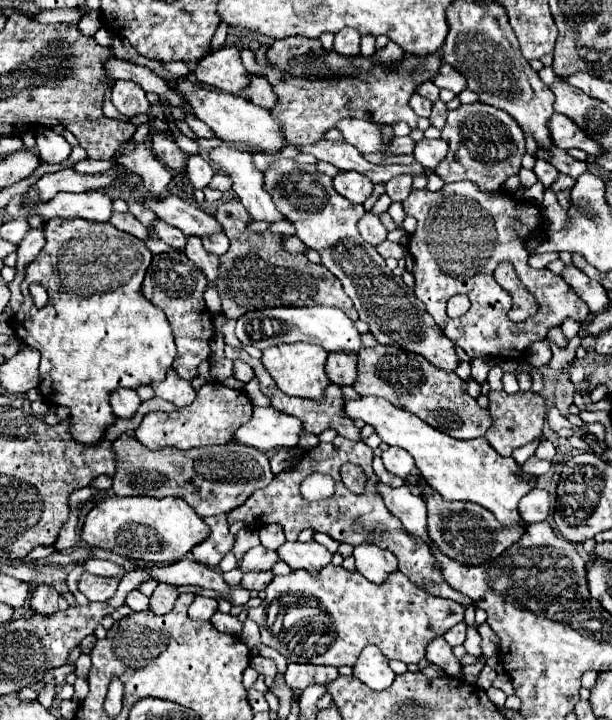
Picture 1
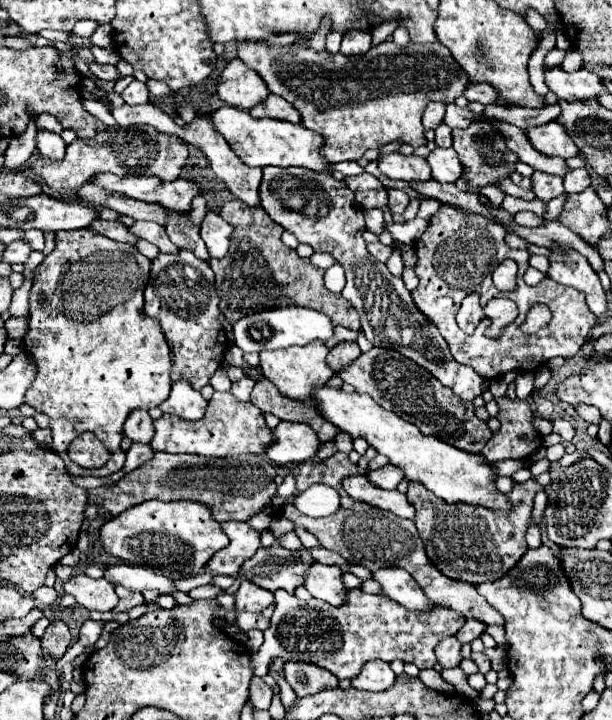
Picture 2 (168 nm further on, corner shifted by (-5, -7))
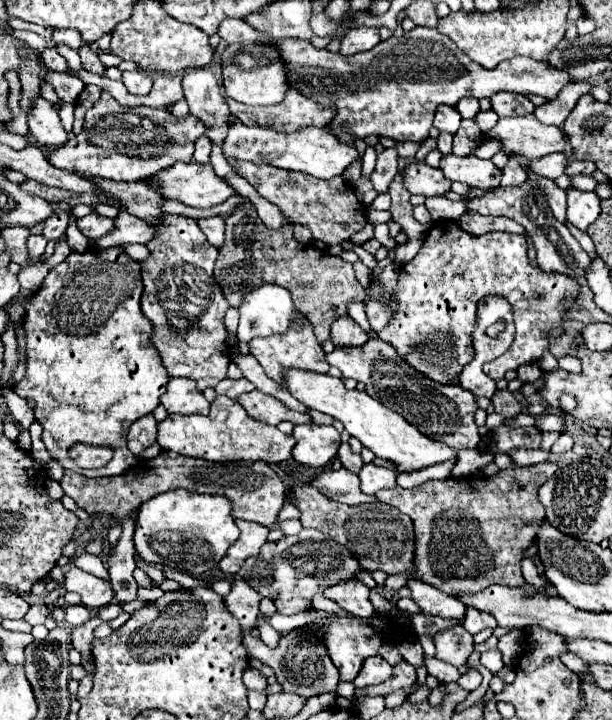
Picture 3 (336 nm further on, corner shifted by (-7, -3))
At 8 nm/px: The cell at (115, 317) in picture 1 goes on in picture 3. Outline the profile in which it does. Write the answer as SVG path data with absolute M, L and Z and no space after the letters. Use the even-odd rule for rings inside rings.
M119 247L115 249L91 249L87 253L71 253L63 263L59 263L55 269L49 271L49 275L45 277L41 289L37 289L31 297L29 297L29 303L27 303L27 309L25 309L25 321L23 321L23 331L25 331L25 341L27 341L27 373L23 377L21 383L17 383L13 387L13 391L21 397L31 397L37 401L37 407L35 407L35 419L43 425L43 441L47 445L47 449L51 451L51 455L55 455L55 459L65 467L65 469L71 469L71 471L77 471L77 473L83 473L85 477L115 477L119 473L125 473L127 469L131 469L131 465L135 465L137 457L127 449L127 429L131 427L133 421L137 421L139 417L143 415L149 415L155 411L155 407L159 405L159 399L161 395L165 393L167 389L167 381L169 381L169 375L161 363L161 357L157 353L157 349L153 347L151 343L151 321L147 321L147 317L143 317L141 313L141 305L139 305L139 299L141 299L141 293L143 293L143 283L141 283L141 265L133 259L129 259ZM75 443L85 443L85 445L105 445L105 447L111 447L113 449L113 459L111 463L105 465L105 469L81 469L73 463L73 459L67 455L69 449L75 445Z

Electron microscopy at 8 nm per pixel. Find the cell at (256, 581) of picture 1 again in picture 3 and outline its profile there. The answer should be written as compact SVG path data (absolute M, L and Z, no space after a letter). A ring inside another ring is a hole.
M235 579L231 585L231 593L225 597L223 603L227 611L239 619L241 631L251 633L259 617L259 601L261 601L261 595L255 593L255 589L247 585L247 581Z

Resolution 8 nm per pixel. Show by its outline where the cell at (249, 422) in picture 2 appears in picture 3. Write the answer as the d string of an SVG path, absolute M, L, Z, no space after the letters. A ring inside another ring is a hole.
M219 395L211 403L209 415L169 415L163 423L159 423L157 443L167 451L213 463L265 461L269 465L279 465L291 461L295 437L281 433L277 427L251 419L237 401Z

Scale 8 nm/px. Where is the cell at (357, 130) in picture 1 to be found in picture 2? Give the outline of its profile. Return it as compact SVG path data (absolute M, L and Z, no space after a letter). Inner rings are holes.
M399 151L381 153L377 159L379 171L385 173L389 179L401 181L427 181L431 179L431 169L425 159L417 155L403 155Z

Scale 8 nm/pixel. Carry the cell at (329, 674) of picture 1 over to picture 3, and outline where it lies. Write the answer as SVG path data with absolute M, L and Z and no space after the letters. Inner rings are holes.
M293 629L281 635L279 645L275 649L269 649L261 639L253 637L251 633L242 633L242 643L249 657L259 659L263 665L269 665L273 669L277 683L283 687L285 693L295 693L299 697L309 699L321 693L331 693L339 685L339 671L333 665L321 637L315 633Z

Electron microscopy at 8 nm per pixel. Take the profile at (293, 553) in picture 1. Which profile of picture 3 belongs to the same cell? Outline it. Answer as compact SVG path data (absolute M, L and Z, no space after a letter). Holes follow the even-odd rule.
M345 581L339 585L333 585L323 591L323 595L331 601L335 601L339 607L349 611L351 615L357 615L361 619L369 619L375 615L375 609L369 601L369 589L361 581Z

